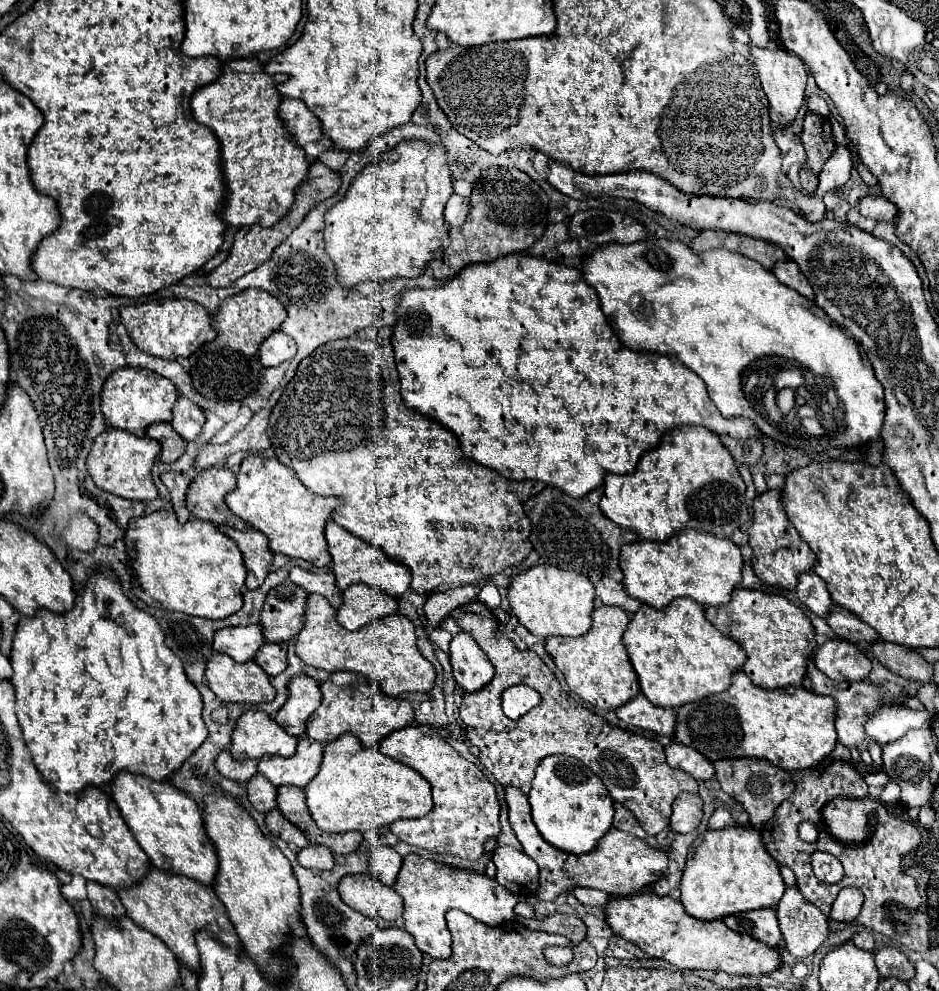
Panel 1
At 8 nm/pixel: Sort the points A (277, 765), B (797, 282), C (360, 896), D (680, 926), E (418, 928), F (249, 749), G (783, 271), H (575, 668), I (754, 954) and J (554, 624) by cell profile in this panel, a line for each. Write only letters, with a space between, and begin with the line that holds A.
A
B G
C
D I
E
F
H
J

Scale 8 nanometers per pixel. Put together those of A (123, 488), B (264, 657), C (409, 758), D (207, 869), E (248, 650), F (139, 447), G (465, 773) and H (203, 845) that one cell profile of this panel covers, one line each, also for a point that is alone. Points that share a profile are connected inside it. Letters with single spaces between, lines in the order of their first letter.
A F
B
C G
D H
E

